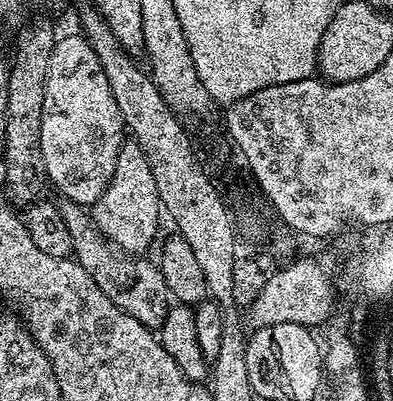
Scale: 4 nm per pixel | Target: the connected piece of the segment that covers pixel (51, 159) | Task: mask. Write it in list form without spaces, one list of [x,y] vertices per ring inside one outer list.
[[[76,35],[76,37],[60,36],[53,47],[53,55],[49,59],[49,75],[45,79],[45,107],[41,115],[41,155],[45,155],[45,171],[47,172],[48,182],[52,186],[56,185],[64,193],[62,196],[66,200],[84,207],[94,206],[95,202],[101,199],[101,195],[106,191],[113,179],[115,168],[117,167],[117,155],[124,143],[125,126],[123,124],[123,116],[121,111],[117,109],[117,99],[113,97],[113,91],[109,87],[109,79],[105,79],[105,71],[97,59],[93,47],[89,47],[86,37],[82,35]]]

